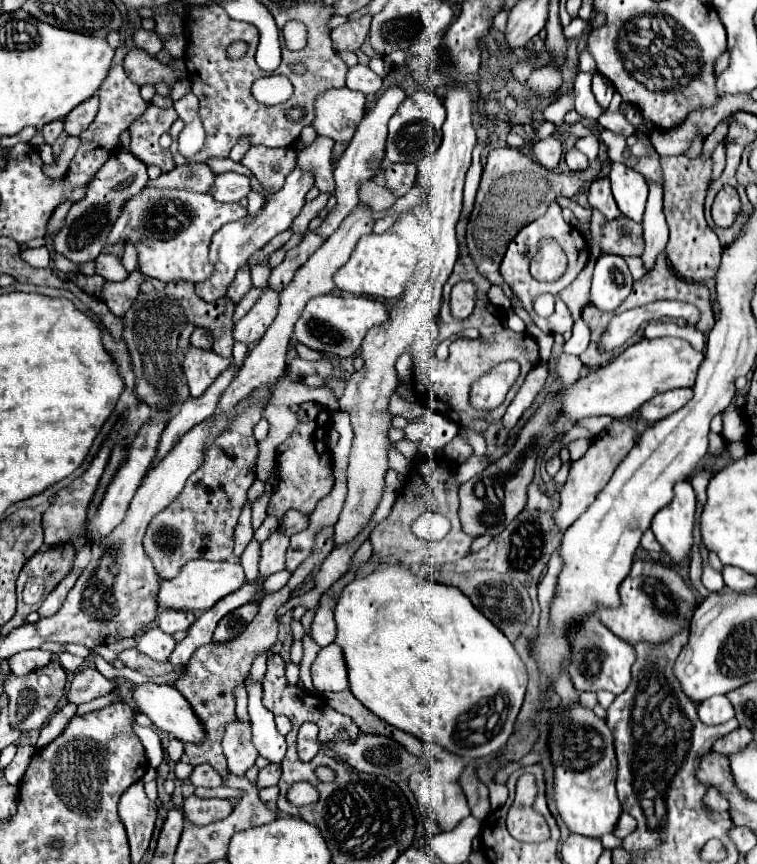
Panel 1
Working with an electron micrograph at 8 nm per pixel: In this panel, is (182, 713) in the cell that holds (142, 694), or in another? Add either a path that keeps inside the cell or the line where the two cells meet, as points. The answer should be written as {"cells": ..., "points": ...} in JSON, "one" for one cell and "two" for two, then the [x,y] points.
{"cells":"one","points":[[162,707]]}

